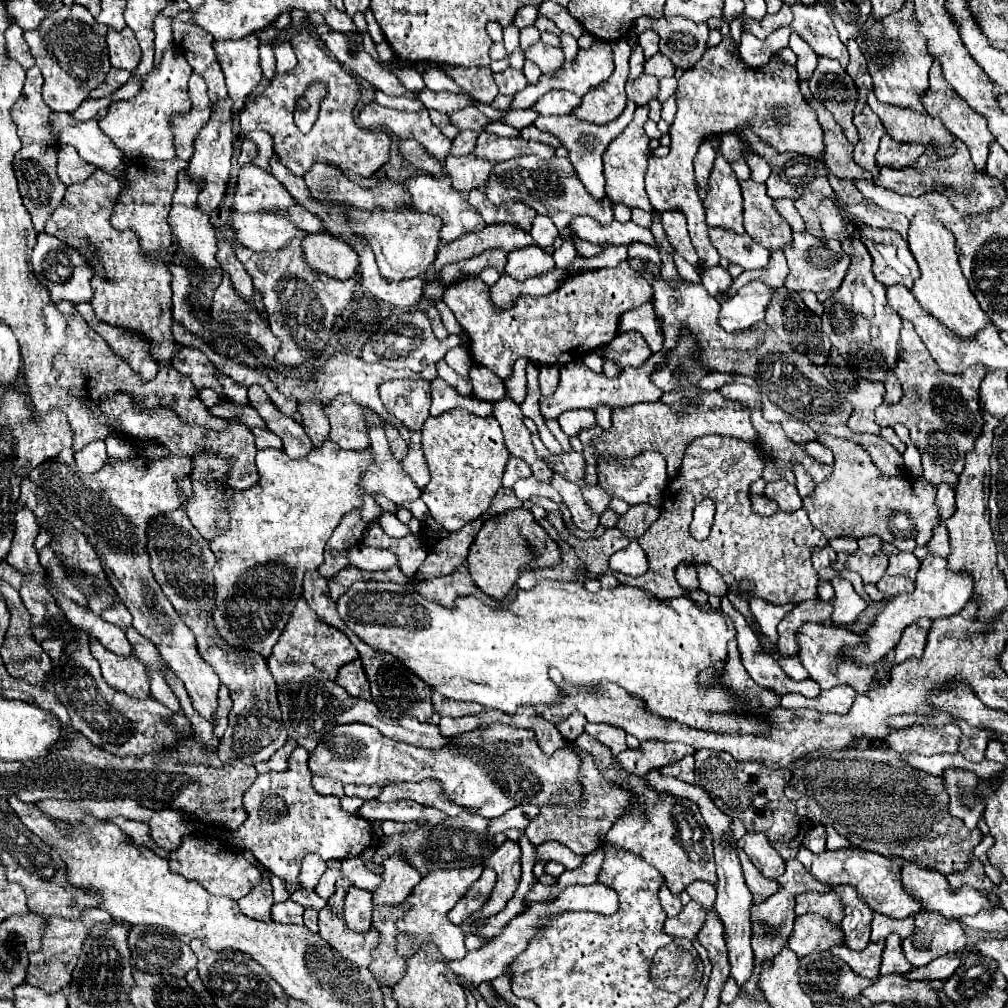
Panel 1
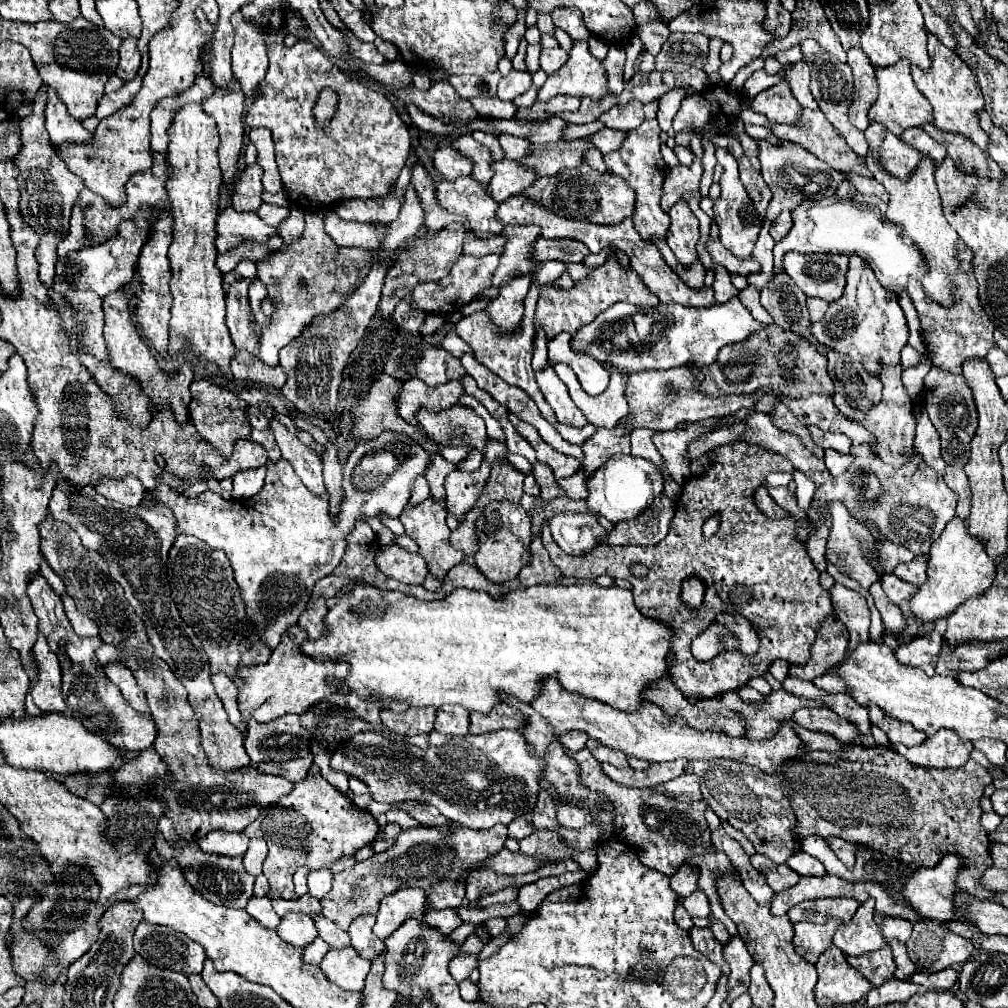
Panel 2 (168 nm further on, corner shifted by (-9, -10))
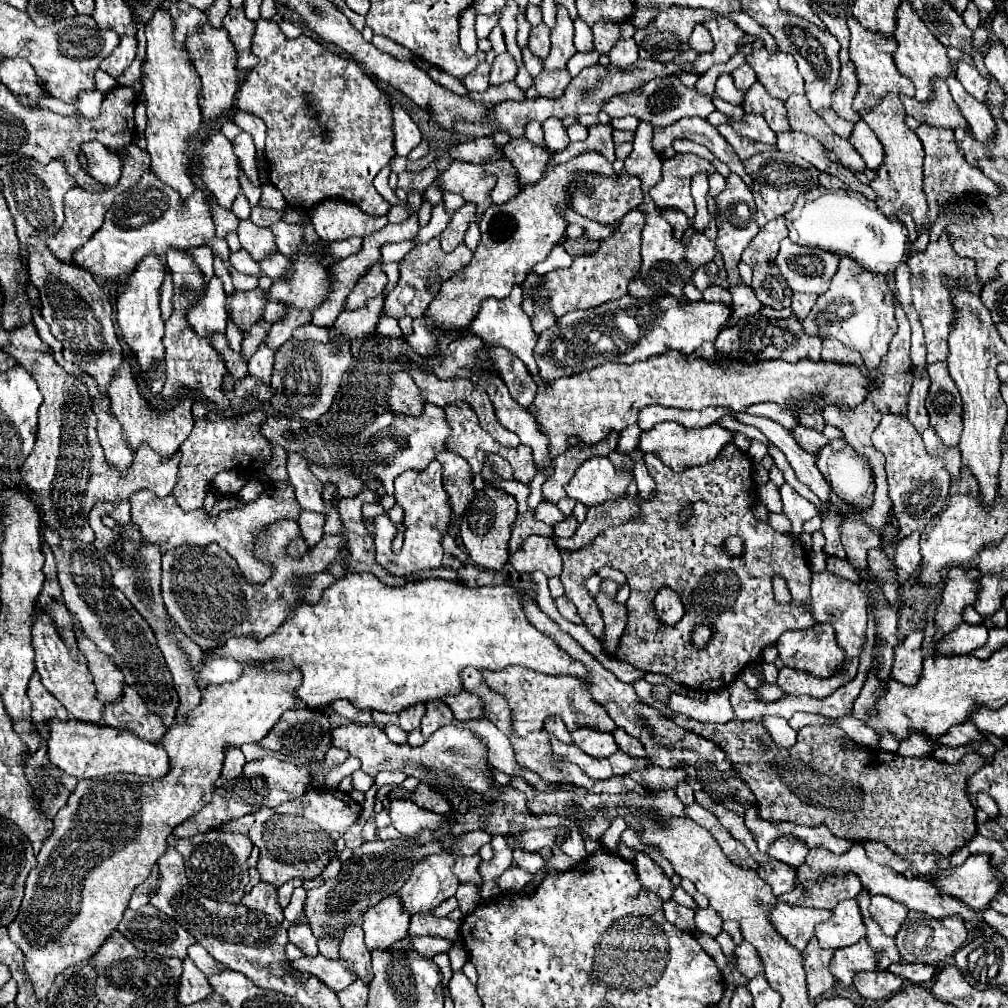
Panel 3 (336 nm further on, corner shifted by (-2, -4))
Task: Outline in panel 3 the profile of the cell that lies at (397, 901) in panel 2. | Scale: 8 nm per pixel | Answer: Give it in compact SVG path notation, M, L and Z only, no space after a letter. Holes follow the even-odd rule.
M392 894L364 914L362 928L366 934L366 946L370 950L390 948L396 940L402 940L408 934L408 926L410 914L404 910L400 896Z

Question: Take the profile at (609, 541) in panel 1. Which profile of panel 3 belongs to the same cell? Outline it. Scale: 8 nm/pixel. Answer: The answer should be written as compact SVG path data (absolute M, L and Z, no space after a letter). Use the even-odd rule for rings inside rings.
M728 444L728 448L724 448L724 452L720 452L720 456L718 456L712 464L704 464L704 466L688 468L688 472L672 472L668 466L664 466L664 464L662 464L662 460L660 460L658 456L644 456L644 464L646 464L648 472L652 474L652 478L656 480L656 500L650 500L648 504L644 504L644 512L640 514L640 518L638 518L636 522L632 520L632 522L628 522L628 524L622 524L620 528L608 528L608 530L604 530L602 534L598 534L598 536L596 536L596 540L594 540L592 544L584 546L584 548L580 548L580 550L562 550L562 548L560 548L560 554L562 554L562 560L564 560L560 580L562 580L562 584L564 584L566 596L568 596L568 598L576 604L578 614L582 616L584 624L588 626L588 630L590 630L596 638L600 638L600 632L604 632L604 624L600 624L600 614L596 612L596 608L592 608L592 598L590 598L590 594L588 594L588 590L584 588L584 584L582 584L582 582L584 582L584 578L592 576L592 574L594 574L598 568L602 568L602 566L612 566L612 568L618 568L618 570L620 570L620 572L624 572L624 576L628 578L630 598L628 598L628 602L626 602L626 608L628 608L628 632L624 632L624 640L620 642L620 656L616 656L616 658L624 658L624 660L628 660L628 662L636 664L636 668L642 668L642 670L646 670L646 672L664 674L664 676L672 678L674 682L678 682L678 684L686 686L686 688L692 688L692 690L712 692L712 690L722 690L722 688L728 688L728 686L730 686L730 682L732 682L732 680L736 680L736 678L738 678L738 674L740 674L746 666L762 662L762 652L764 652L764 648L766 648L766 646L776 644L776 642L778 642L778 638L780 638L784 632L788 632L788 630L804 630L804 628L812 628L812 626L816 624L816 620L814 620L814 616L812 616L810 608L808 608L812 572L810 572L810 568L808 568L806 550L802 548L802 542L800 542L800 538L798 538L798 536L792 536L792 534L780 534L780 532L776 532L776 530L774 530L768 522L757 520L756 516L752 514L752 506L757 499L754 490L754 480L752 480L752 460L750 460L750 456L748 456L744 450L736 448L736 444ZM686 508L690 508L690 510L692 510L692 512L690 512L692 516L686 520L688 524L686 524L686 522L680 522L680 514L682 514ZM730 536L740 536L740 538L742 538L742 542L744 542L744 550L742 550L742 554L734 556L734 554L726 552L724 542L726 542L726 538L730 538ZM774 576L780 576L780 578L784 578L784 580L786 580L788 590L790 590L790 596L792 596L792 602L788 602L788 604L780 604L780 602L776 602L776 600L774 600L774 592L772 592L772 578L774 578ZM662 586L670 586L670 588L674 588L676 592L680 592L682 602L684 602L684 608L686 608L686 614L684 614L684 616L682 616L682 620L680 620L678 624L674 624L674 626L666 626L666 624L662 624L662 622L658 620L656 612L654 612L654 598L656 598L656 594L658 594L658 590L660 590ZM700 622L710 624L710 626L716 630L716 632L714 632L714 636L712 636L712 640L710 640L710 644L706 646L706 650L696 650L696 648L690 644L690 632L692 632L692 628L694 628L696 624L700 624Z

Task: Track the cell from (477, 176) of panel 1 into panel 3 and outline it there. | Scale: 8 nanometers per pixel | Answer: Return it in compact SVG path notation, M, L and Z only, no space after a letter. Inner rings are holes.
M524 136L510 140L502 148L502 154L506 160L512 162L514 170L516 170L516 178L520 184L532 184L534 180L540 180L544 176L548 160L550 160L548 150L532 144Z

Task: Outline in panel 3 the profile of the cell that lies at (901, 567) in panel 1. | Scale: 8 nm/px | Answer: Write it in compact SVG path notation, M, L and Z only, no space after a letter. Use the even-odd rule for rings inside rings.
M912 532L894 550L894 564L904 576L912 576L920 568L920 534Z

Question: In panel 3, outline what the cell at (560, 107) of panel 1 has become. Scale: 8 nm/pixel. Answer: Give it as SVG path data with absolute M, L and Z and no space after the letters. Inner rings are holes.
M564 70L564 72L540 72L534 78L532 88L526 92L526 98L534 98L534 96L546 96L546 98L560 98L564 94L564 88L570 84L572 76Z

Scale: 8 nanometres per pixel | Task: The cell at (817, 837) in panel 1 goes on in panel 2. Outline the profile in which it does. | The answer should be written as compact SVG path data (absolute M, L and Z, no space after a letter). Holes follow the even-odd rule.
M831 838L831 840L827 840L827 844L831 846L831 850L835 852L835 856L837 856L845 866L853 866L853 864L855 864L857 844L845 842L845 840L841 840L841 838Z

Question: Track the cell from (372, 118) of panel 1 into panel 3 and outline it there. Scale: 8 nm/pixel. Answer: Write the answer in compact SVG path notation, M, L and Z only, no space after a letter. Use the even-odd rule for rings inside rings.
M490 158L482 166L490 168L490 172L496 176L496 186L492 188L494 204L504 204L504 202L514 198L522 190L522 186L516 184L516 178L514 178L514 172L512 172L512 164L508 164L508 160Z

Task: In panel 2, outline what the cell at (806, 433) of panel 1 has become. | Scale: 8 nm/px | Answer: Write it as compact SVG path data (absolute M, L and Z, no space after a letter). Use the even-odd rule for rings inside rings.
M811 426L811 436L813 436L813 442L817 446L821 446L823 450L827 448L835 448L839 452L849 452L851 450L851 440L845 436L845 434L839 434L839 432L823 432L819 426Z

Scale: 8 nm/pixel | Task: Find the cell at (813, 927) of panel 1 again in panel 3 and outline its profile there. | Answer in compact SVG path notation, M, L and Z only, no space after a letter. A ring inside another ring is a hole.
M778 902L776 910L772 912L772 924L786 938L788 944L796 946L798 950L804 950L808 940L814 936L814 926L818 922L828 920L830 916L832 916L830 910L800 908Z

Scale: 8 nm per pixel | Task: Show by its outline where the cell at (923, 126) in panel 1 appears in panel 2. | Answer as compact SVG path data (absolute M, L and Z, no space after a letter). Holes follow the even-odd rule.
M899 60L887 68L875 68L875 78L879 84L879 96L873 102L873 106L869 108L867 116L869 120L875 120L879 124L883 124L889 132L901 136L901 132L905 132L907 128L915 128L915 126L923 126L925 122L933 120L931 114L931 104L927 102L927 98L923 98L923 94L917 90L913 78L911 78L911 68L907 60Z

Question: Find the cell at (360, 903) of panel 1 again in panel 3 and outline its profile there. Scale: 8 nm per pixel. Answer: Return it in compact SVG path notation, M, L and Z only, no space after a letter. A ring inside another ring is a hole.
M352 924L346 928L344 936L342 936L342 944L340 944L340 958L346 960L346 964L358 974L358 978L362 978L364 982L372 980L372 960L370 960L370 952L364 944L364 932L362 926Z

